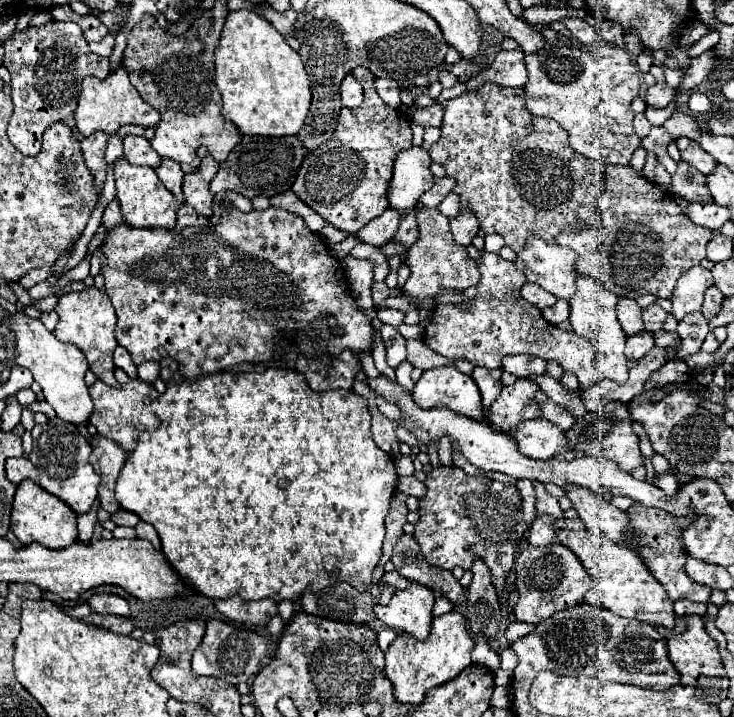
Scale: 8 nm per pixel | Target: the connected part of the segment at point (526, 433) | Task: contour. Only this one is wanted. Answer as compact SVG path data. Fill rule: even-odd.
M530 419L516 427L512 439L518 451L530 459L550 459L566 451L566 435L546 419Z

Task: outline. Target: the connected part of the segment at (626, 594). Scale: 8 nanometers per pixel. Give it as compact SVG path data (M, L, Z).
M560 529L558 539L562 545L566 545L570 551L576 553L576 557L582 561L582 565L590 571L594 577L592 589L586 593L586 601L592 605L598 605L602 609L608 609L620 617L634 617L640 619L642 623L650 625L660 625L666 629L672 629L676 623L674 615L674 603L668 599L666 589L642 567L642 559L634 555L624 545L618 545L610 539L598 539L590 535L590 531L568 531Z

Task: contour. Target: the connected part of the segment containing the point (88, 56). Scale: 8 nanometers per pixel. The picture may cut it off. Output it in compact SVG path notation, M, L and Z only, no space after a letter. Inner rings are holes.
M48 21L40 27L28 27L4 41L2 65L12 75L12 101L14 113L8 123L8 137L12 145L24 155L38 155L42 133L50 123L64 121L76 109L80 83L84 77L94 75L106 79L110 63L88 49L88 43L76 23Z

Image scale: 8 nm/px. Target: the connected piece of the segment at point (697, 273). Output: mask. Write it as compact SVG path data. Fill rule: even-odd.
M694 265L688 271L684 271L680 275L680 279L676 281L674 293L670 297L670 301L672 301L670 313L676 317L676 321L682 321L682 317L692 311L700 311L704 293L712 285L714 285L714 277L708 269Z

